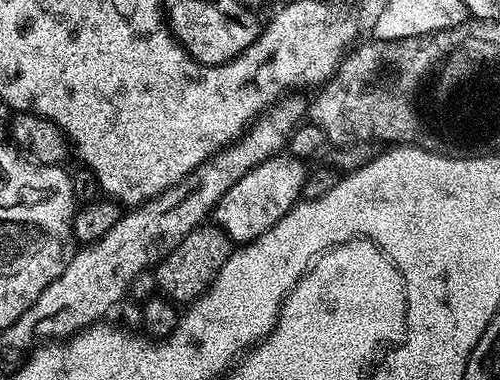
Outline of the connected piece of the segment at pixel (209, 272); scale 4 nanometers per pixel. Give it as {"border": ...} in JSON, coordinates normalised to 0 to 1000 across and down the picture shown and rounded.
{"border":[[[410,582],[372,613],[356,647],[322,692],[312,695],[312,753],[344,797],[374,803],[416,763],[416,747],[432,732],[444,697],[452,697],[466,658],[468,642],[460,621],[432,595],[430,584]]]}

